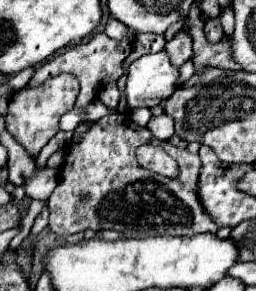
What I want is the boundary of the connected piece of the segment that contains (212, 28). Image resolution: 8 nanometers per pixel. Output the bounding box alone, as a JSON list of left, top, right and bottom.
[204,18,223,43]

